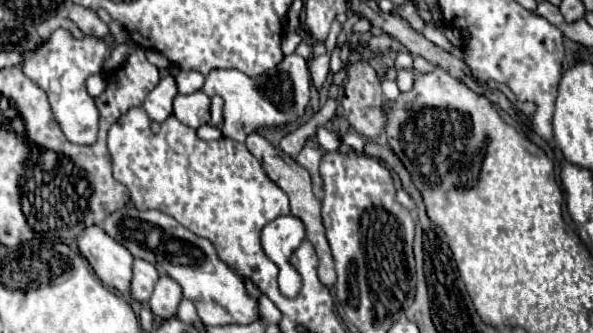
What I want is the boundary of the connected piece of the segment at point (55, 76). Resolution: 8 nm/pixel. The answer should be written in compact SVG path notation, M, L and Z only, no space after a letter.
M57 29L53 37L39 49L25 53L25 61L21 65L23 73L47 93L53 117L71 143L91 145L97 139L99 111L95 107L93 97L89 97L85 89L85 79L103 69L105 57L107 57L107 45L101 39L95 37L75 39L65 29Z

